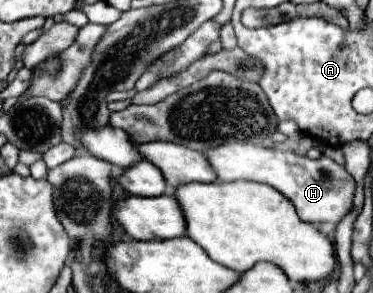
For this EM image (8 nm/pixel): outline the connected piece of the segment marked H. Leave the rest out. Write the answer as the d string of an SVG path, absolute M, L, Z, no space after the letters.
M230 142L206 152L210 166L214 168L220 182L232 180L254 180L276 188L280 194L290 198L294 208L298 210L300 220L304 222L332 222L338 224L350 210L352 198L356 190L354 178L344 170L344 166L334 160L322 156L318 160L310 160L306 156L298 156L294 152L286 152L280 148L264 148L244 142Z

